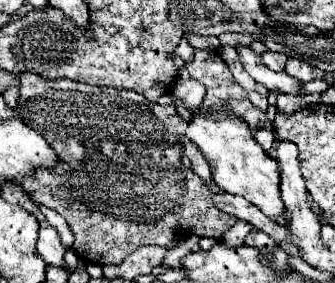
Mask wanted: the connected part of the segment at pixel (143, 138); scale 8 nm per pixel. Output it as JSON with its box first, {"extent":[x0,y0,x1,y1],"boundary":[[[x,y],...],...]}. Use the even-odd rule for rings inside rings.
{"extent":[16,73,238,266],"boundary":[[[26,73],[24,77],[20,77],[20,101],[18,101],[18,107],[16,107],[16,115],[20,115],[22,121],[28,127],[32,127],[40,135],[44,135],[44,139],[58,153],[58,165],[54,169],[40,169],[34,177],[24,177],[22,187],[32,197],[32,201],[36,201],[38,205],[46,205],[48,209],[54,209],[56,213],[60,213],[68,221],[68,225],[70,225],[70,229],[74,233],[72,249],[80,259],[84,259],[88,263],[95,263],[101,266],[108,264],[118,265],[124,261],[126,255],[130,255],[138,247],[144,247],[144,245],[166,247],[174,237],[188,237],[190,233],[196,233],[200,237],[220,239],[222,233],[226,229],[230,229],[238,221],[236,217],[226,215],[226,213],[222,213],[220,209],[216,209],[212,205],[212,191],[206,187],[206,183],[190,167],[186,167],[180,161],[182,147],[180,147],[178,135],[186,131],[188,123],[176,113],[176,109],[172,105],[164,107],[164,105],[158,105],[158,103],[150,103],[148,99],[144,99],[142,95],[138,95],[134,91],[116,91],[116,89],[110,89],[110,87],[90,87],[90,85],[84,85],[84,83],[76,83],[72,79],[44,81],[42,77],[36,77],[36,73]]]}

